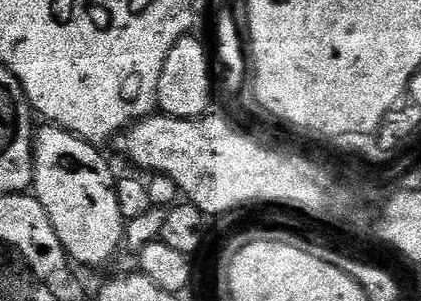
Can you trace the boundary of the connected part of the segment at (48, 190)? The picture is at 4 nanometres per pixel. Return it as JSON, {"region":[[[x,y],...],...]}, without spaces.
{"region":[[[45,125],[33,140],[32,194],[47,209],[59,241],[74,264],[101,267],[113,259],[125,237],[126,219],[119,213],[115,174],[94,144],[61,127]]]}

